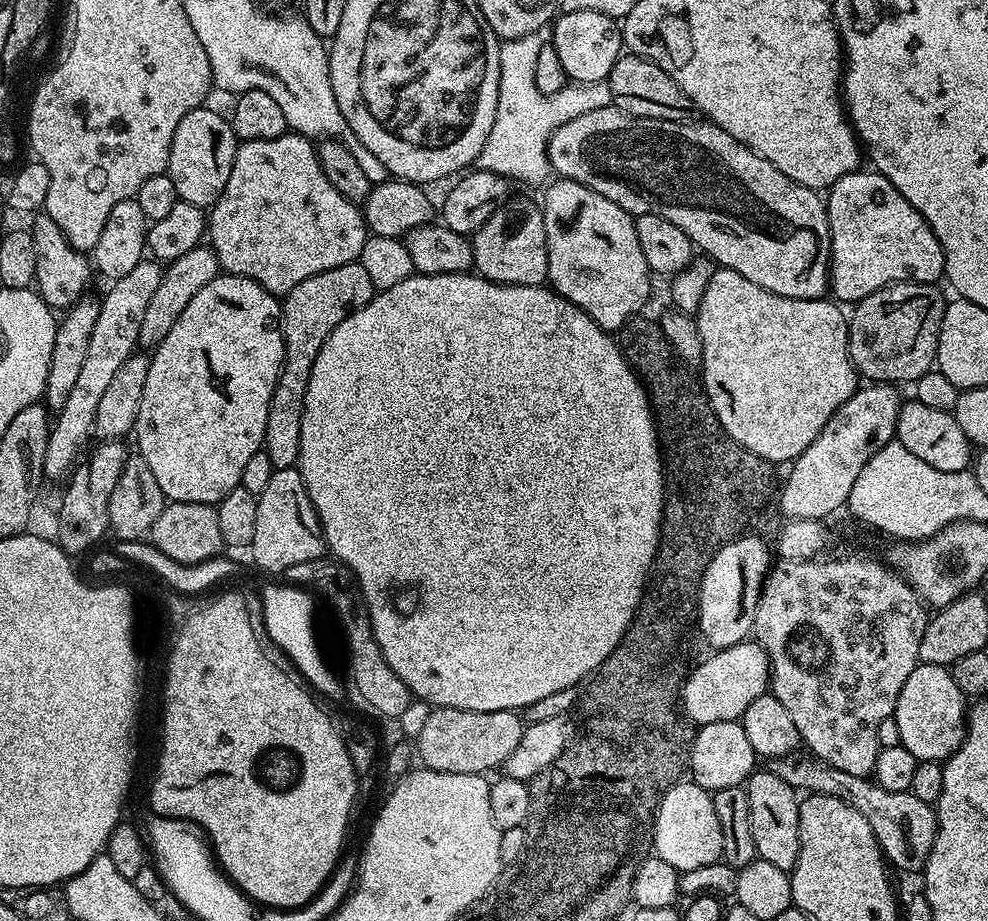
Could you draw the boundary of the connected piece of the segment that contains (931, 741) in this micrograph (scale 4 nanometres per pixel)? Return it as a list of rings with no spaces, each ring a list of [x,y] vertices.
[[[917,664],[898,694],[894,719],[898,722],[900,744],[917,762],[943,762],[954,755],[966,731],[966,697],[943,664]]]

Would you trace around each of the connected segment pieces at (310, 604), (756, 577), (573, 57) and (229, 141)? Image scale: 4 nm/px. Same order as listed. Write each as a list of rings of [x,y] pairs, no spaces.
[[[286,582],[281,584],[270,584],[262,590],[262,616],[264,618],[265,635],[282,650],[294,662],[298,673],[305,683],[321,697],[327,696],[330,700],[344,700],[346,696],[346,688],[343,681],[328,668],[325,660],[322,658],[322,652],[316,638],[314,630],[314,602],[313,595],[303,587],[290,585]]]
[[[741,534],[736,539],[731,540],[729,544],[723,544],[714,554],[714,558],[710,558],[710,562],[704,571],[704,577],[700,583],[700,591],[698,599],[704,604],[708,616],[710,616],[710,608],[714,608],[712,614],[712,628],[716,630],[716,638],[726,640],[730,638],[736,644],[745,643],[753,635],[752,624],[744,618],[740,618],[740,574],[738,572],[746,572],[748,576],[752,576],[752,590],[750,590],[750,598],[752,598],[753,606],[748,608],[756,608],[758,606],[758,598],[760,597],[760,589],[764,587],[764,579],[767,578],[770,571],[770,563],[768,564],[768,548],[756,536],[748,536],[749,534]]]
[[[574,10],[557,15],[551,32],[550,43],[554,50],[558,50],[562,70],[566,70],[569,81],[578,84],[607,81],[614,62],[618,62],[624,48],[621,25],[611,16],[598,14],[598,10]]]
[[[203,106],[190,110],[186,118],[178,122],[178,130],[174,130],[174,142],[170,146],[166,175],[174,182],[177,197],[199,208],[211,209],[222,190],[226,190],[226,182],[230,182],[237,147],[231,120],[222,118],[222,114],[213,114]]]

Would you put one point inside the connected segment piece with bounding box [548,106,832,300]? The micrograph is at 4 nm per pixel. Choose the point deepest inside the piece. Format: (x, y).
(745, 215)

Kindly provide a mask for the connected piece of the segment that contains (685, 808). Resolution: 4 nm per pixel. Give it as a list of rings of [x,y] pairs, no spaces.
[[[691,782],[673,784],[660,797],[650,844],[655,856],[662,858],[662,862],[670,862],[670,866],[674,866],[679,873],[717,863],[722,857],[722,829],[714,814],[712,793]]]

